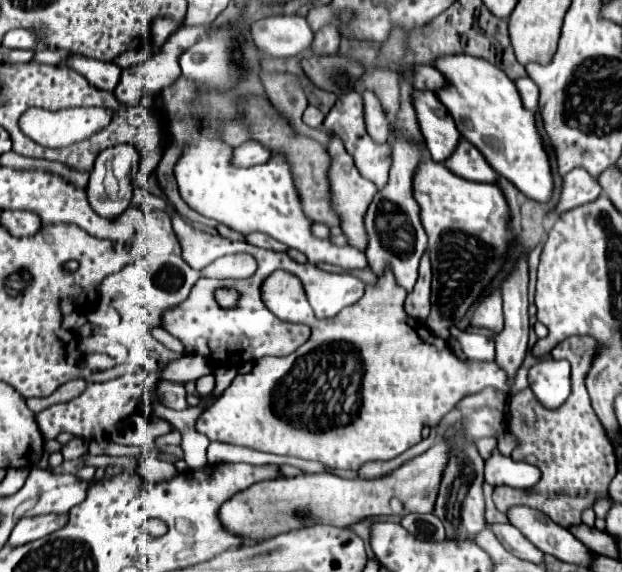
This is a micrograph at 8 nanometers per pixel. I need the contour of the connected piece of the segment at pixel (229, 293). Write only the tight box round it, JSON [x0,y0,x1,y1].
[215,290,239,306]

